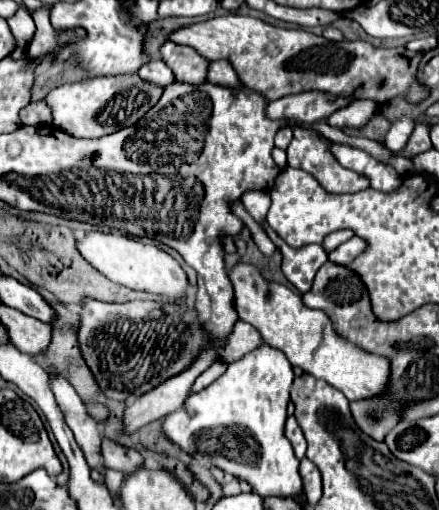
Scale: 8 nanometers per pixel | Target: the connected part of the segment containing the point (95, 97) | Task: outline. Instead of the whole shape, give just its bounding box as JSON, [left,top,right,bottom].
[43,75,161,139]

